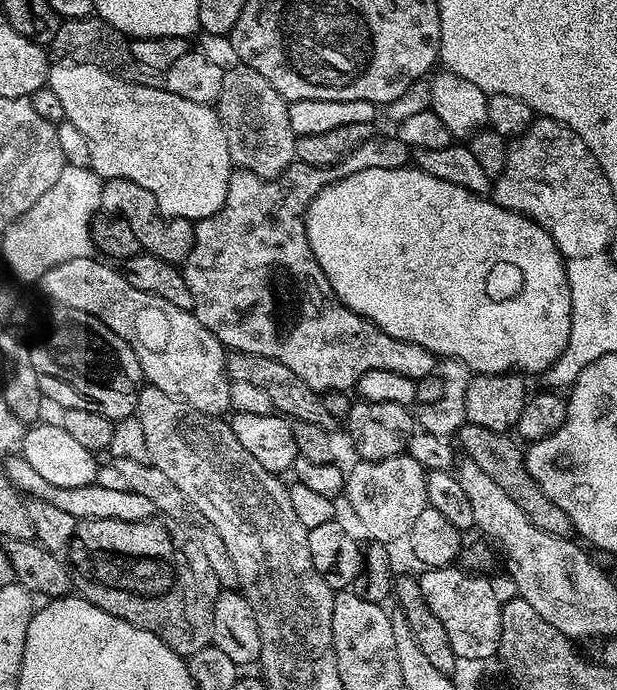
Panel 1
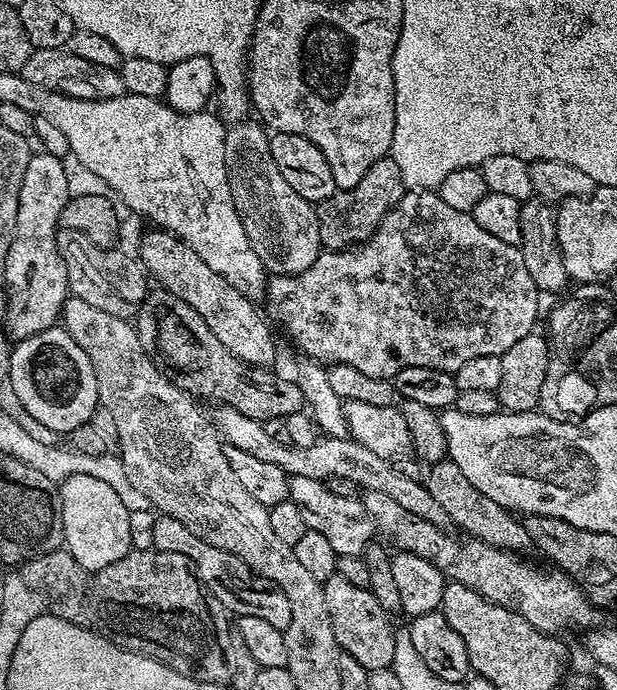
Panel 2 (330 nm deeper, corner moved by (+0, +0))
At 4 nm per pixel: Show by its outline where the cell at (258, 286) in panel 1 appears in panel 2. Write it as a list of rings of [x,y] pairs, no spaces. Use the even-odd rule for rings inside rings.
[[[408,190],[405,191],[404,196],[397,202],[394,208],[391,208],[386,215],[384,215],[384,220],[376,228],[376,231],[365,241],[351,247],[345,248],[343,250],[324,250],[321,251],[320,257],[315,260],[311,266],[305,272],[300,273],[298,276],[275,276],[273,275],[271,279],[267,281],[266,284],[266,301],[272,307],[272,312],[274,315],[280,319],[280,324],[282,327],[288,331],[288,336],[297,344],[298,347],[304,351],[303,355],[305,357],[318,360],[321,364],[325,366],[331,366],[334,364],[345,364],[346,366],[355,366],[358,370],[362,370],[362,374],[370,374],[370,378],[386,378],[387,380],[392,380],[393,378],[401,372],[406,366],[430,366],[434,370],[446,370],[450,373],[456,373],[462,366],[466,366],[466,362],[470,362],[470,358],[486,358],[487,356],[498,356],[504,355],[506,350],[510,350],[510,346],[514,346],[514,342],[518,342],[518,338],[526,338],[531,334],[532,331],[537,327],[536,320],[540,316],[539,312],[539,296],[540,292],[532,278],[530,278],[530,273],[526,270],[526,265],[523,262],[523,254],[521,249],[514,244],[507,244],[502,238],[496,238],[494,235],[490,234],[489,231],[484,230],[478,226],[474,217],[469,213],[463,212],[462,210],[454,210],[454,206],[446,206],[446,202],[442,202],[439,191],[436,190]]]

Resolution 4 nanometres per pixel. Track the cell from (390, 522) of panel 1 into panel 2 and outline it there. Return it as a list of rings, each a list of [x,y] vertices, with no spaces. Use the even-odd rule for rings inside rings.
[[[301,476],[289,479],[288,499],[296,503],[298,510],[302,510],[306,526],[322,534],[330,542],[337,556],[359,556],[369,544],[373,543],[372,515],[366,510],[363,499],[341,498],[338,494],[330,494],[325,481]]]

